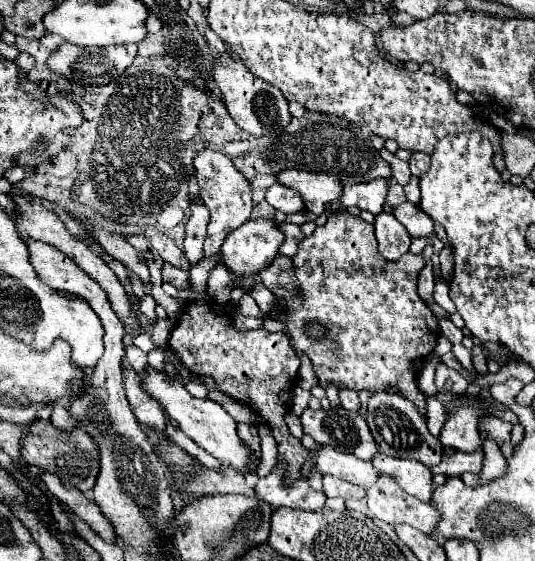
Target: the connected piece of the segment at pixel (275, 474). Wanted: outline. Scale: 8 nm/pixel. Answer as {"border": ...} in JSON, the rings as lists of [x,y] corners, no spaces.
{"border":[[[279,461],[268,477],[260,479],[256,485],[256,493],[274,509],[292,507],[292,509],[304,509],[304,511],[320,511],[326,503],[324,491],[312,489],[306,479],[284,485],[282,483],[284,465],[284,461]]]}

